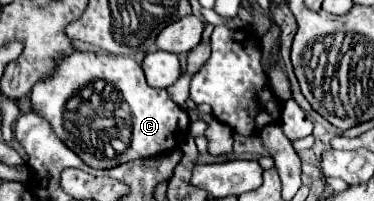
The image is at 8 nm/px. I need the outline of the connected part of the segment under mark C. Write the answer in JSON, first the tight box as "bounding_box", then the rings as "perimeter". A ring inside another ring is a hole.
{"bounding_box":[31,52,189,168],"perimeter":[[[73,52],[71,56],[59,58],[51,76],[39,80],[33,86],[31,106],[53,124],[57,136],[61,136],[61,140],[65,140],[65,144],[69,144],[69,148],[73,148],[77,156],[91,168],[113,168],[129,160],[151,158],[157,154],[171,152],[183,142],[189,130],[187,112],[169,98],[167,90],[151,88],[145,82],[141,66],[129,56],[111,56],[101,52]]]}

